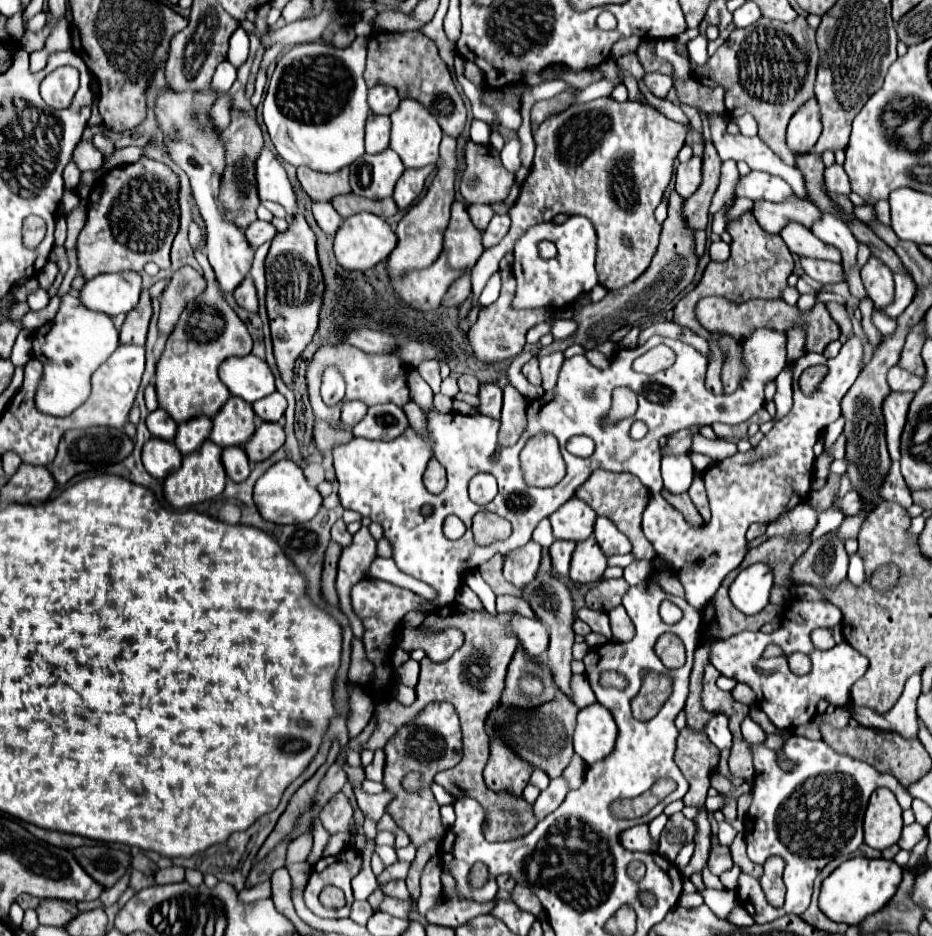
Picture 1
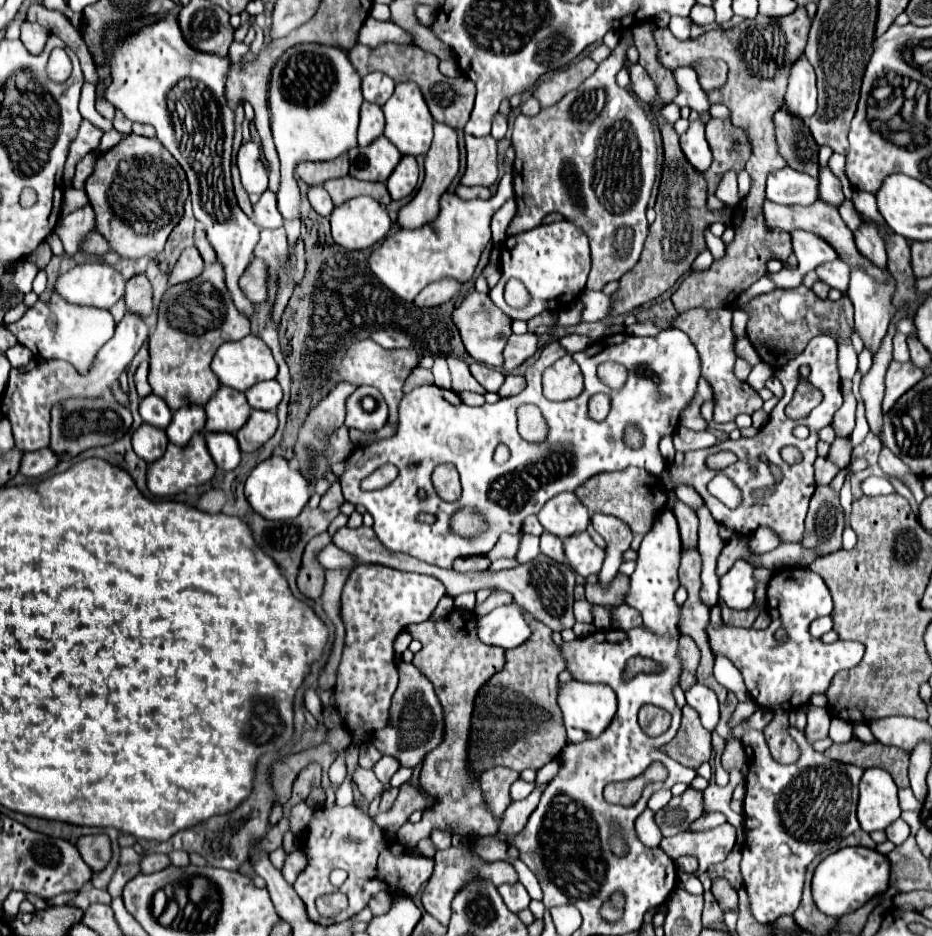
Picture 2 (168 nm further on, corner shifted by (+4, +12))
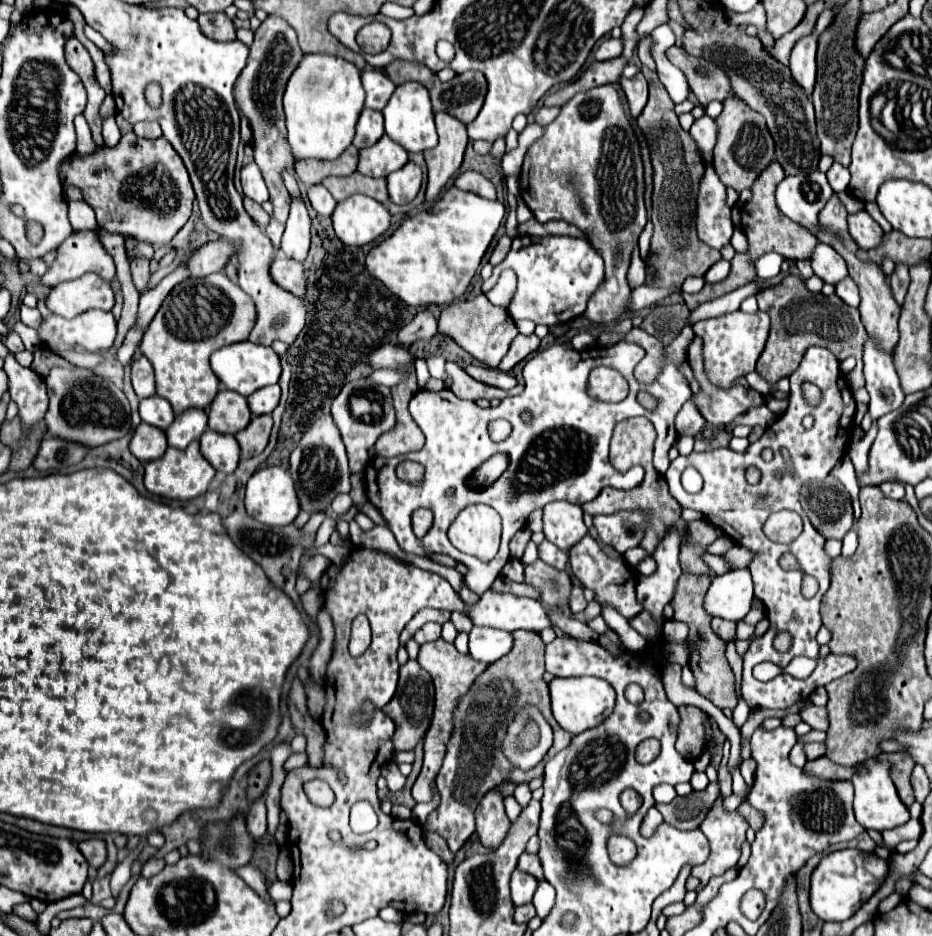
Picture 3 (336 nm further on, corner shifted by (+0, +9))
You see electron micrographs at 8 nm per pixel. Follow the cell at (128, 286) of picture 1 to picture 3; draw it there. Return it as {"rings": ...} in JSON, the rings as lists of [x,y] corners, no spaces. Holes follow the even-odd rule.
{"rings":[[[85,274],[77,280],[61,282],[59,286],[53,286],[45,298],[49,312],[63,318],[75,318],[77,314],[91,308],[111,310],[113,304],[115,294],[111,290],[111,284],[103,282],[103,278],[97,274]]]}

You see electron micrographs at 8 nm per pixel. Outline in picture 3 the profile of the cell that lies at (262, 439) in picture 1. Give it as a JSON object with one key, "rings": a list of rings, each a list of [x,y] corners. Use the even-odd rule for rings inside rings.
{"rings":[[[263,414],[263,416],[255,416],[245,430],[235,434],[241,448],[241,458],[253,458],[265,450],[269,442],[271,426],[273,426],[271,414]]]}

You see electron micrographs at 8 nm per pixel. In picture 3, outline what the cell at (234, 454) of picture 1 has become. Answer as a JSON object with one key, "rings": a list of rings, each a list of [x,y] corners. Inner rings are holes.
{"rings":[[[207,430],[203,432],[199,444],[201,444],[201,454],[215,470],[223,474],[231,474],[237,468],[239,444],[235,442],[235,436]]]}

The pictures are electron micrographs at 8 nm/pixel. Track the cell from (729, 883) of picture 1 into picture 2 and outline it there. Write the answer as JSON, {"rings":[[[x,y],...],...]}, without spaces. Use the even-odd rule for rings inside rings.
{"rings":[[[719,877],[712,882],[711,892],[715,899],[721,903],[721,909],[739,911],[737,892],[727,883],[727,879]]]}

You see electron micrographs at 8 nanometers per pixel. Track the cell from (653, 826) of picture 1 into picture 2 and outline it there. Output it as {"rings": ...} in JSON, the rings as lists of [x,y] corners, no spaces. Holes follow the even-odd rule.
{"rings":[[[659,791],[649,799],[649,809],[653,813],[657,813],[659,809],[663,809],[669,803],[669,799],[671,799],[671,791]]]}

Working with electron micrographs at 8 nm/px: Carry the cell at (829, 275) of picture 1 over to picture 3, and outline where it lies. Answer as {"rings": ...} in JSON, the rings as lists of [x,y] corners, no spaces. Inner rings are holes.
{"rings":[[[847,276],[843,282],[839,282],[839,286],[835,286],[835,292],[837,292],[837,296],[843,300],[843,302],[847,302],[849,306],[859,306],[859,288],[857,288],[857,284]]]}

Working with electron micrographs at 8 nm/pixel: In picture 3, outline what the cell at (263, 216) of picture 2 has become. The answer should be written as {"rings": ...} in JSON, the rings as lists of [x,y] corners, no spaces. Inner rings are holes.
{"rings":[[[267,16],[265,22],[255,30],[255,40],[251,44],[251,52],[247,58],[247,66],[239,74],[233,96],[235,96],[235,106],[239,108],[241,116],[247,118],[251,132],[253,132],[253,156],[257,166],[263,172],[263,178],[267,182],[269,194],[271,194],[271,204],[275,208],[273,218],[279,222],[285,222],[289,216],[289,206],[291,198],[289,192],[283,184],[283,172],[293,170],[293,158],[291,158],[291,146],[287,142],[287,128],[285,128],[285,112],[283,112],[283,92],[287,78],[293,74],[293,70],[299,66],[303,58],[303,52],[297,44],[295,30],[283,22],[283,18]]]}

